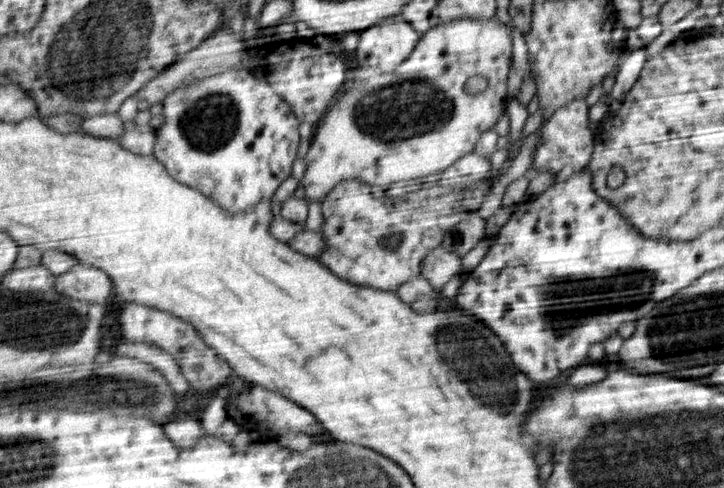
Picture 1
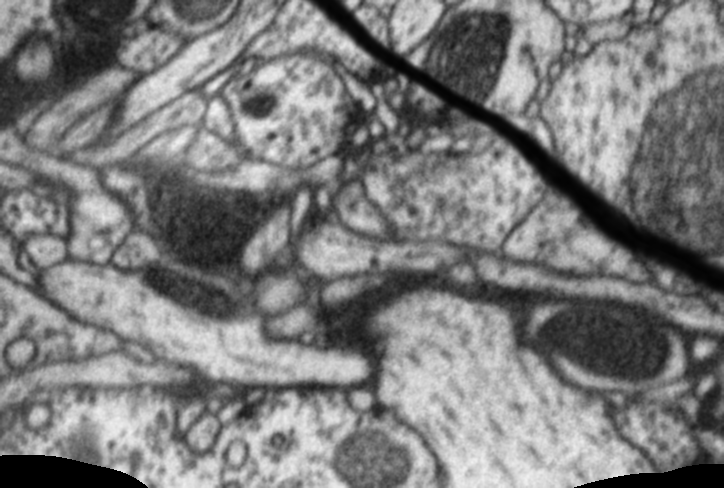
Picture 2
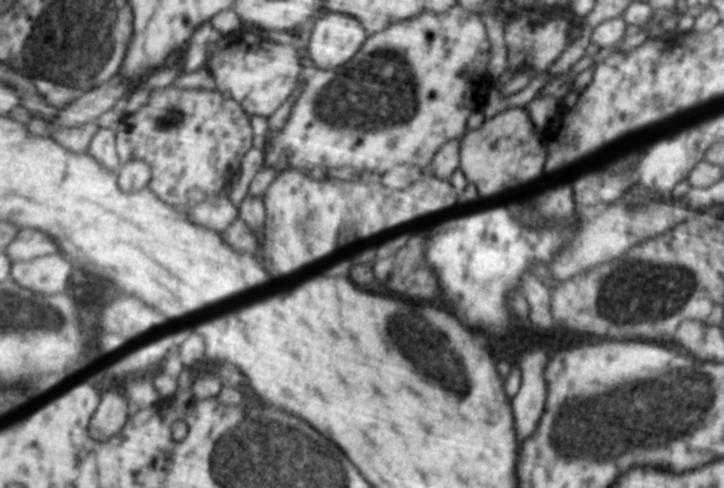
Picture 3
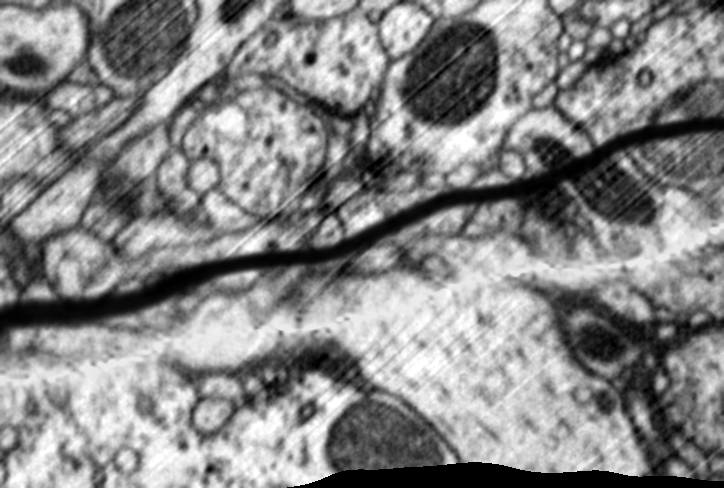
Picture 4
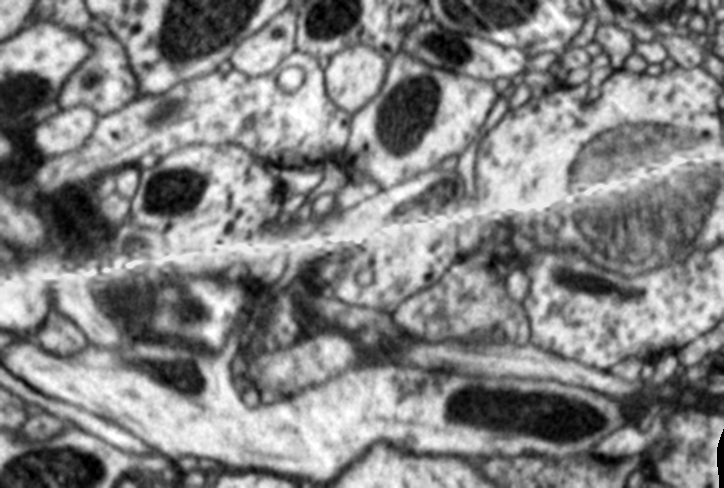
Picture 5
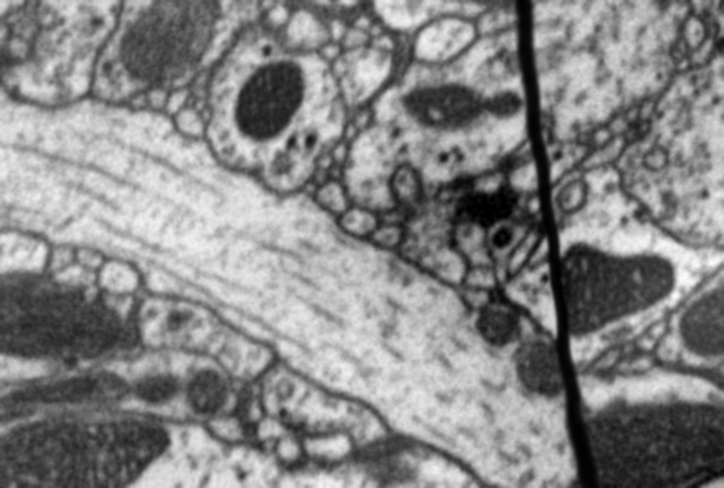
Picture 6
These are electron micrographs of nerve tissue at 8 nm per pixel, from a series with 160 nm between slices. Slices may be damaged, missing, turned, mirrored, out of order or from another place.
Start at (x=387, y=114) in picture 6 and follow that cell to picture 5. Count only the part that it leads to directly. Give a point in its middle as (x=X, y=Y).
(x=420, y=116)

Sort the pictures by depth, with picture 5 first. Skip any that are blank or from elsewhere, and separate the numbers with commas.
5, 2, 4, 3, 1, 6

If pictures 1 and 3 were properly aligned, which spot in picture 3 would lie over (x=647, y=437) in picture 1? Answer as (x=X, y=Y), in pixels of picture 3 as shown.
(x=585, y=411)

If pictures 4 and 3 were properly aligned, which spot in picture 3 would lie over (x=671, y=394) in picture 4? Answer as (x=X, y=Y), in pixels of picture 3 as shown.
(x=574, y=413)

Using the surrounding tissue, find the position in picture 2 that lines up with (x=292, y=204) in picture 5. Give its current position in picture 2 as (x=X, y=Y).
(x=380, y=119)

